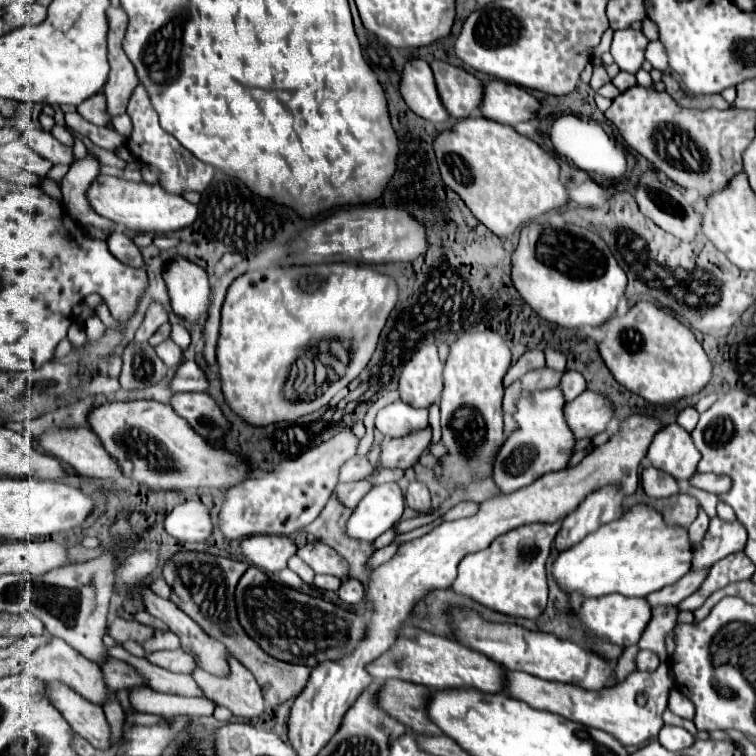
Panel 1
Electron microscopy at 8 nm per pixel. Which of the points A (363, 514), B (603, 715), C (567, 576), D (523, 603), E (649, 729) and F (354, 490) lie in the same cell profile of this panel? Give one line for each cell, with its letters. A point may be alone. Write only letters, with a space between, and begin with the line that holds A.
A
B E
C
D
F

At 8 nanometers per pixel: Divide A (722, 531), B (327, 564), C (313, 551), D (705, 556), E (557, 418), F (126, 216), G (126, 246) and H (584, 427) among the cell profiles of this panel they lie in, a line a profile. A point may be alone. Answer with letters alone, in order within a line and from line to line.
A D
B C
E
F
G
H

